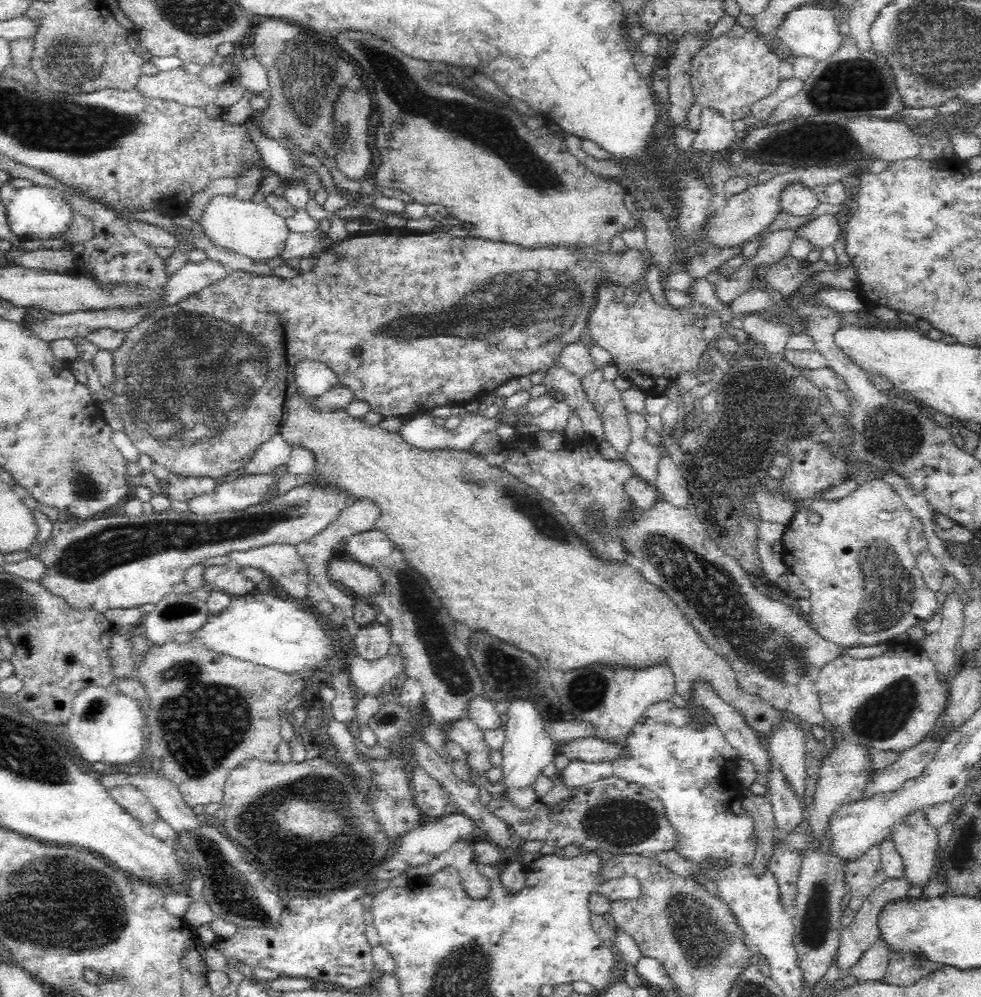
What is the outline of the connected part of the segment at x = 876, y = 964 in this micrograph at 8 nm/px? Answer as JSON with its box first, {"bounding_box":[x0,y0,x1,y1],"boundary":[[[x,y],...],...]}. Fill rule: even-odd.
{"bounding_box":[845,937,890,981],"boundary":[[[877,937],[876,942],[868,947],[853,967],[846,970],[845,975],[854,976],[859,981],[882,981],[886,976],[890,953],[886,944]]]}

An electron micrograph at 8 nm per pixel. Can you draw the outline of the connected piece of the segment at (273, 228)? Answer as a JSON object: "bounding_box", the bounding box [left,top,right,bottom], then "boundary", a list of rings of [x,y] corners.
{"bounding_box":[200,195,290,263],"boundary":[[[226,195],[212,199],[200,224],[204,228],[205,236],[214,244],[260,263],[270,262],[272,258],[280,257],[280,254],[284,252],[290,229],[286,219],[276,214],[266,202],[240,201]]]}

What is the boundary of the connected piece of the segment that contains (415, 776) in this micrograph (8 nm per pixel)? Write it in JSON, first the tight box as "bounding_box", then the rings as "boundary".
{"bounding_box":[410,767,450,818],"boundary":[[[420,767],[412,768],[410,782],[414,789],[414,797],[422,812],[432,818],[445,816],[444,807],[450,802],[445,787],[436,778]]]}

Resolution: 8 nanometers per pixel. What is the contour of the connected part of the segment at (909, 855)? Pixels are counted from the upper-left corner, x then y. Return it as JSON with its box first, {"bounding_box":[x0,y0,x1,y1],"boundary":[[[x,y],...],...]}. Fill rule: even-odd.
{"bounding_box":[891,808,939,886],"boundary":[[[924,808],[910,811],[902,822],[891,832],[891,838],[899,852],[904,864],[904,877],[910,879],[912,886],[926,886],[932,875],[934,860],[936,860],[936,848],[938,848],[939,838],[937,829],[932,827],[926,820]]]}

